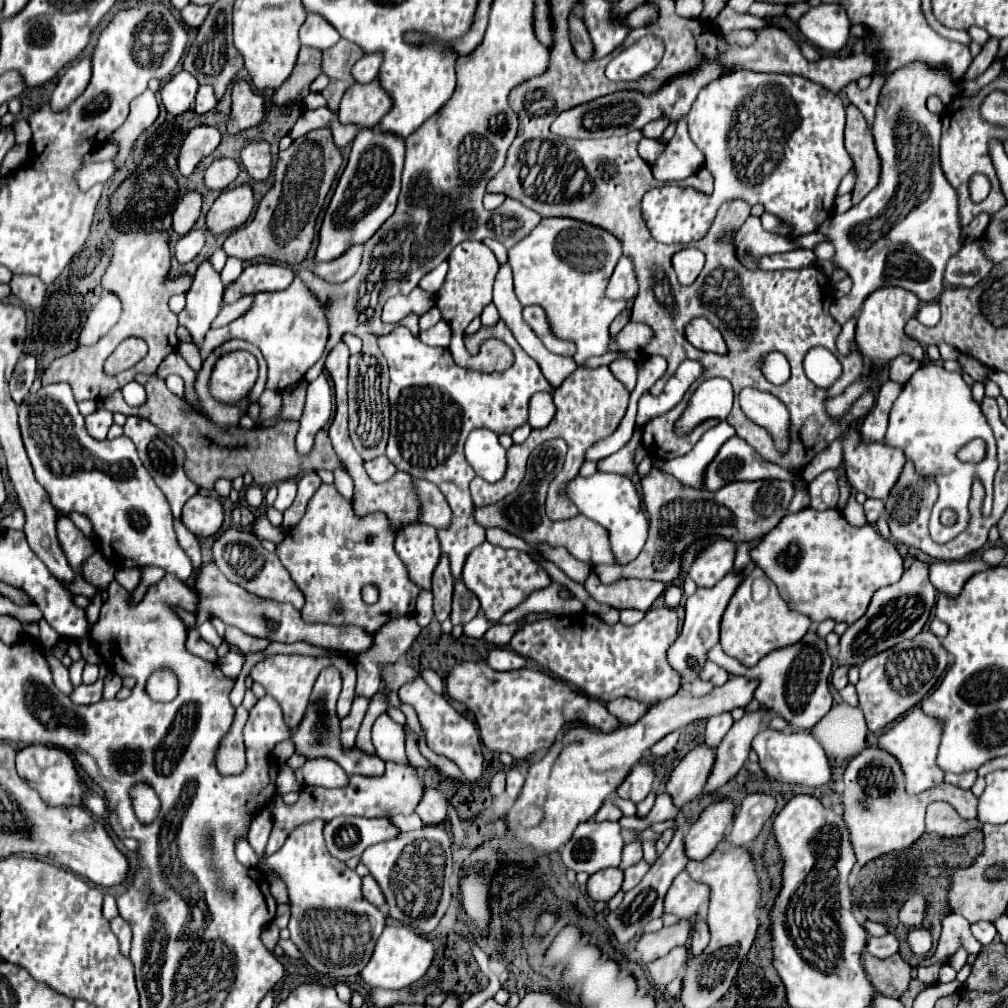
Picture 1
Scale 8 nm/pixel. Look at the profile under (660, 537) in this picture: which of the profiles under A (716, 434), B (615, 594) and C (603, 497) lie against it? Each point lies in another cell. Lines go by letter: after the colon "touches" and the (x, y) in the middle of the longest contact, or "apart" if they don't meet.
A: touches (676, 478)
B: touches (627, 577)
C: touches (648, 531)

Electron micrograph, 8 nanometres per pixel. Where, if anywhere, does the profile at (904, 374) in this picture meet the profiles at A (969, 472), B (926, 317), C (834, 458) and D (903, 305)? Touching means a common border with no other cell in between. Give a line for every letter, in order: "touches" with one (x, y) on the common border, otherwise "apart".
A: touches (912, 374)
B: apart
C: apart
D: touches (906, 354)

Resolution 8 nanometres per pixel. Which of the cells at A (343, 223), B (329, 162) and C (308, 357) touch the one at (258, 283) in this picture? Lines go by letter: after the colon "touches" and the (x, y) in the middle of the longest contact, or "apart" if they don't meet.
A: apart
B: touches (272, 260)
C: touches (276, 290)

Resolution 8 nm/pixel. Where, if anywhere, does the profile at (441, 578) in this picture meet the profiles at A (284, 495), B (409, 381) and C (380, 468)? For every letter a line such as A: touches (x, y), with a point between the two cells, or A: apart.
A: apart
B: touches (449, 564)
C: apart

